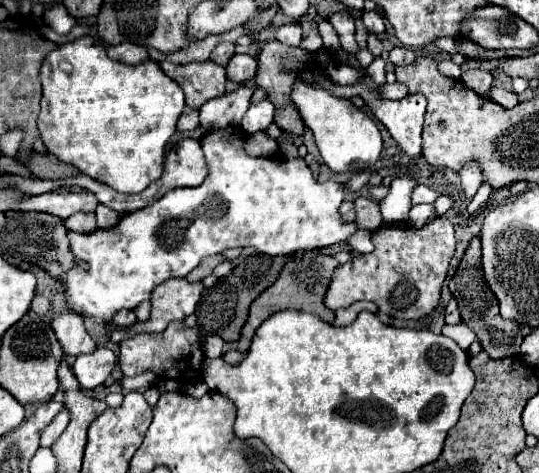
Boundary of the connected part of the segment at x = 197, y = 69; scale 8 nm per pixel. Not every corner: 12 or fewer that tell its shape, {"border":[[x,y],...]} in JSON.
{"border":[[213,61],[159,63],[199,109],[225,93],[225,69]]}

